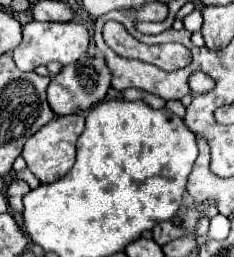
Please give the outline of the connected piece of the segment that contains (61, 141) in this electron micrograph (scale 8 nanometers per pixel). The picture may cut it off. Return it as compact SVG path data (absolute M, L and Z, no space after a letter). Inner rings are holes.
M69 114L69 116L57 116L49 124L45 124L41 130L37 130L23 148L23 158L27 162L27 168L45 184L45 182L55 182L61 176L69 172L69 168L75 164L75 144L77 138L83 132L83 116L79 114Z

